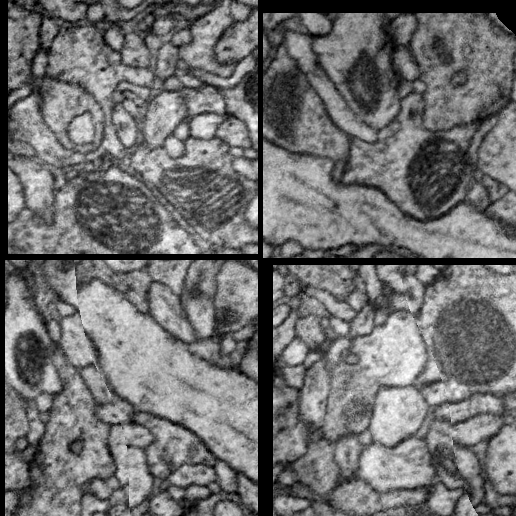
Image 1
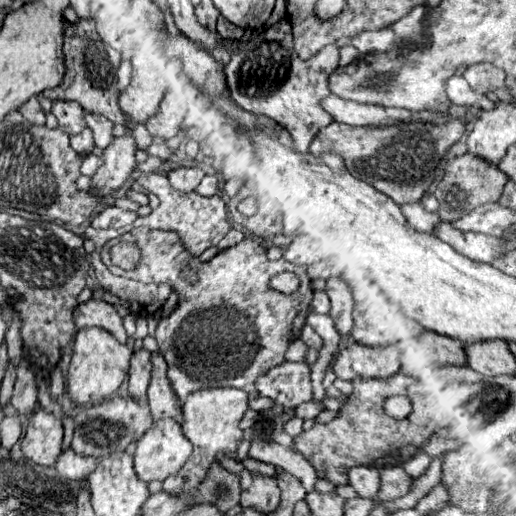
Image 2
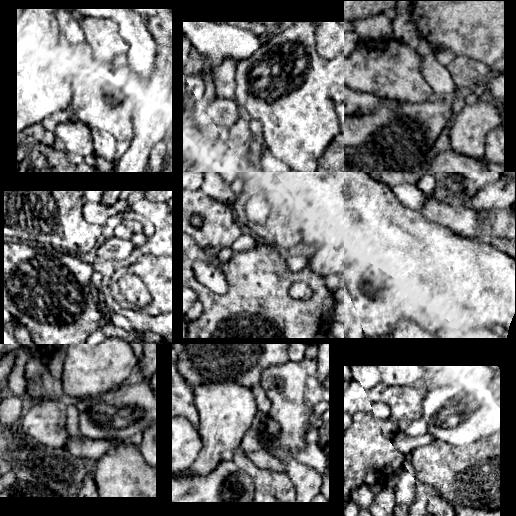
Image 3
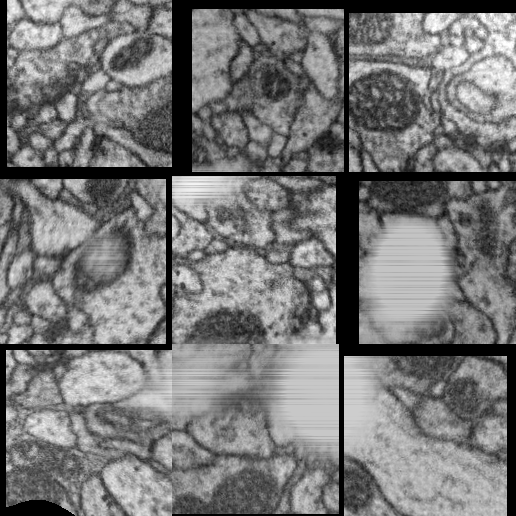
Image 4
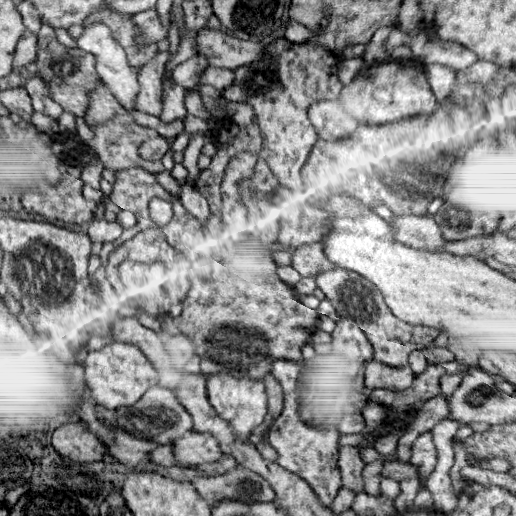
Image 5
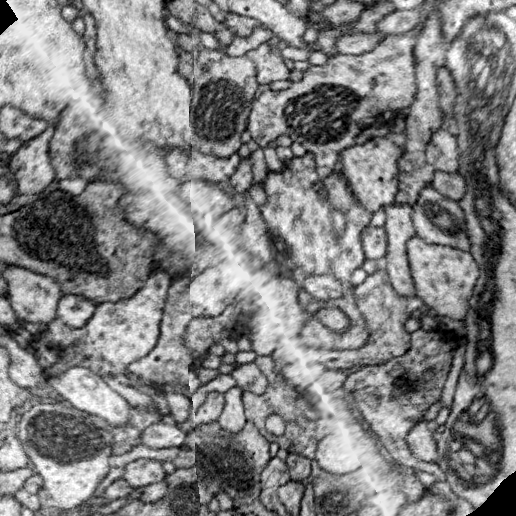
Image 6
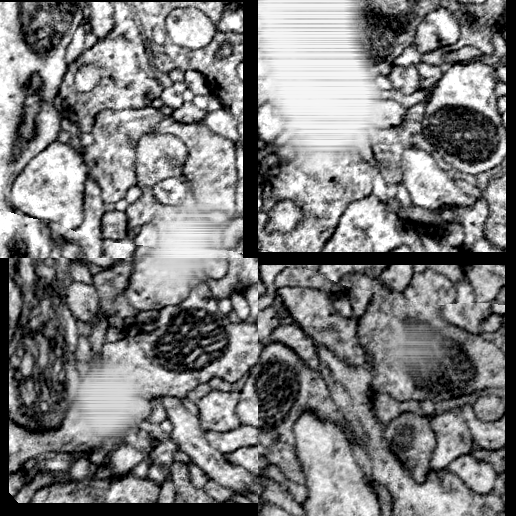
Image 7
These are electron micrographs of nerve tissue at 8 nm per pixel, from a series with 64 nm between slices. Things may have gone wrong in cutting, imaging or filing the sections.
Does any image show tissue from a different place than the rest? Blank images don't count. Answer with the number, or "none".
none

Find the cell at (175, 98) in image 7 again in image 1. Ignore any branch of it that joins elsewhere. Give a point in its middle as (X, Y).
(126, 129)

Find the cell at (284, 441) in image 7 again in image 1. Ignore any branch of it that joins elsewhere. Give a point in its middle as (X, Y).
(173, 444)

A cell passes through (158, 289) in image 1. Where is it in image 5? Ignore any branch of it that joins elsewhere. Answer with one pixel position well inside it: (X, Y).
(419, 232)

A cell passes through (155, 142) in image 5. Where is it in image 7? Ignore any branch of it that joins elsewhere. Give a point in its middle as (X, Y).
(270, 123)

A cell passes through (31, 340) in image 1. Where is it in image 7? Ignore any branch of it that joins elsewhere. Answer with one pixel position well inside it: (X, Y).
(186, 431)

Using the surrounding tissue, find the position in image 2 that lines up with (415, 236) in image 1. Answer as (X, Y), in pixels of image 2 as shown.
(227, 111)

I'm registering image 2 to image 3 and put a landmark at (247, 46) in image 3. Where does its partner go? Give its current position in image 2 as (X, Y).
(234, 51)

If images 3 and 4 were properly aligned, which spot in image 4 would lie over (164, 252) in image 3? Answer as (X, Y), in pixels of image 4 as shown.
(501, 56)

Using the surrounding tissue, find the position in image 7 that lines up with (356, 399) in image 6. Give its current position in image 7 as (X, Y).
(153, 71)

